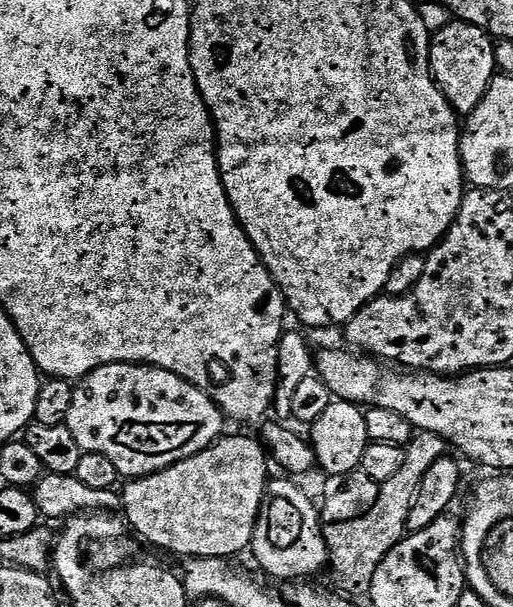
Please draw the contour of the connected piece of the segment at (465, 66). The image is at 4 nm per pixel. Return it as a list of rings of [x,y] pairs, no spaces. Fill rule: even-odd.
[[[455,19],[447,22],[439,32],[430,38],[430,71],[438,88],[446,96],[447,102],[454,107],[459,117],[469,116],[484,98],[488,86],[496,75],[494,50],[496,44],[490,33],[480,26],[466,24]]]

